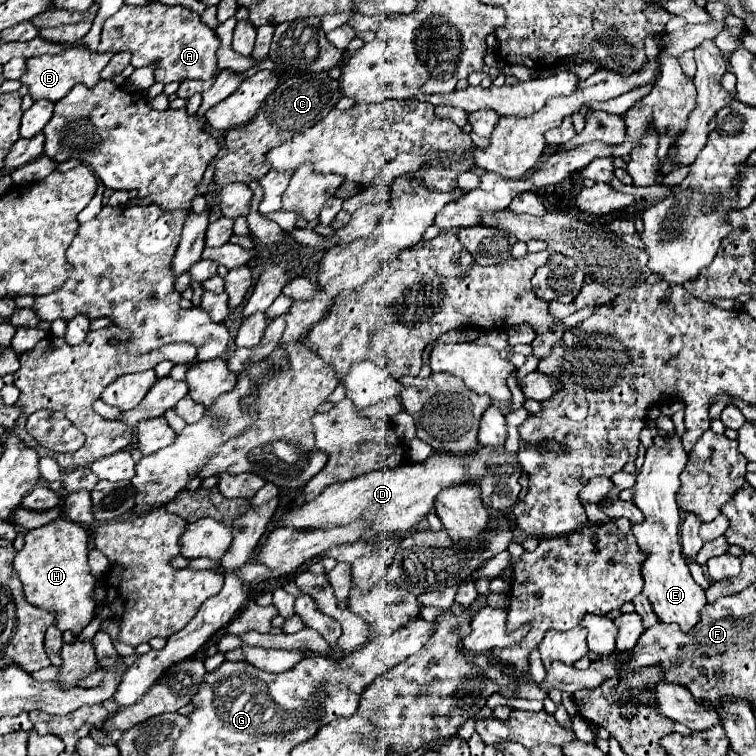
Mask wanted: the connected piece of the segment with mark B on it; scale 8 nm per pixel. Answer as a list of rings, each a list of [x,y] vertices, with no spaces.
[[[71,47],[61,55],[31,57],[31,59],[27,59],[27,73],[21,77],[21,83],[29,87],[29,95],[33,97],[33,101],[49,99],[49,101],[57,103],[77,83],[83,83],[89,89],[93,89],[101,81],[99,73],[103,71],[103,67],[109,63],[111,57],[113,57],[111,53],[91,53],[89,49],[83,49],[83,47]]]

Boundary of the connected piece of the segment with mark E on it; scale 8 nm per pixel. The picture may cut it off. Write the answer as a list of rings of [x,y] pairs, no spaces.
[[[669,437],[663,449],[651,445],[645,455],[641,473],[637,475],[633,487],[633,503],[645,513],[645,521],[633,525],[633,534],[637,539],[645,561],[641,563],[641,573],[645,579],[643,593],[651,599],[653,611],[659,621],[679,623],[683,631],[689,631],[699,621],[699,611],[705,607],[705,591],[695,583],[691,571],[681,555],[679,537],[679,509],[675,503],[675,493],[679,489],[679,473],[687,463],[687,451],[681,445],[681,437]]]

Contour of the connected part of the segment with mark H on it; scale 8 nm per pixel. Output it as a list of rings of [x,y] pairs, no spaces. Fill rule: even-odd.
[[[59,517],[43,527],[27,531],[25,545],[13,559],[13,567],[23,583],[27,601],[47,611],[55,611],[57,629],[69,629],[73,635],[79,635],[95,615],[95,579],[89,573],[87,553],[87,531],[79,523]]]

